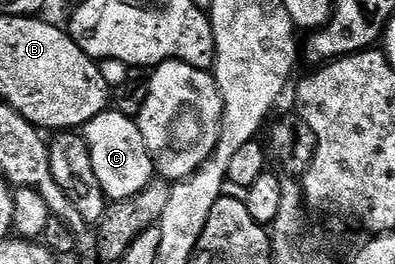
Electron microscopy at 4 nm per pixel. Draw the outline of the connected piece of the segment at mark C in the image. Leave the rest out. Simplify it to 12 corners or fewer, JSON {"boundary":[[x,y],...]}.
{"boundary":[[95,116],[82,132],[109,201],[152,183],[152,155],[133,117]]}

